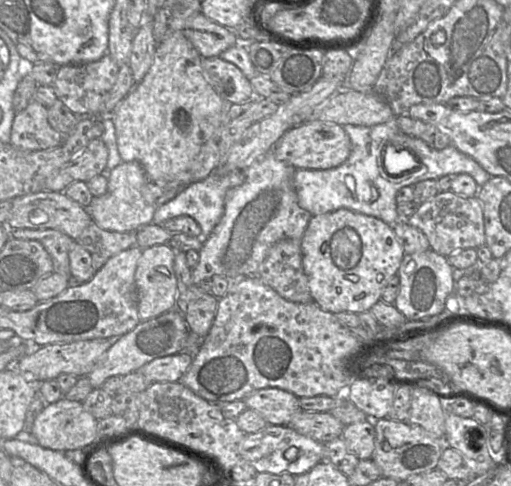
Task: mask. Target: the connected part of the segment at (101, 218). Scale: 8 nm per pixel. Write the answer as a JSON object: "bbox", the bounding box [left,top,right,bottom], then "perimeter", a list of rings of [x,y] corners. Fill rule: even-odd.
{"bbox":[87,162,157,232],"perimeter":[[[121,162],[106,173],[107,191],[99,197],[92,198],[87,210],[92,220],[102,229],[115,232],[137,231],[140,227],[152,222],[157,207],[146,203],[142,197],[142,187],[147,177],[142,166],[136,162]]]}

